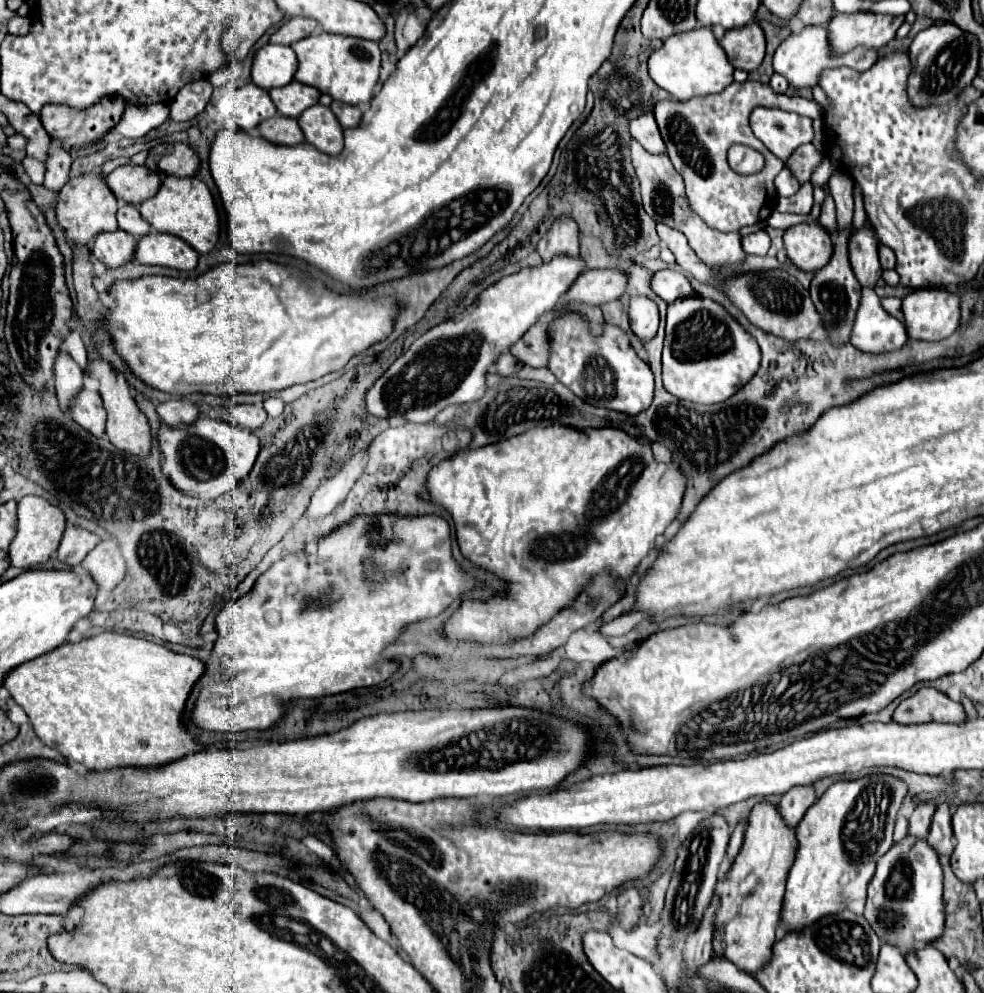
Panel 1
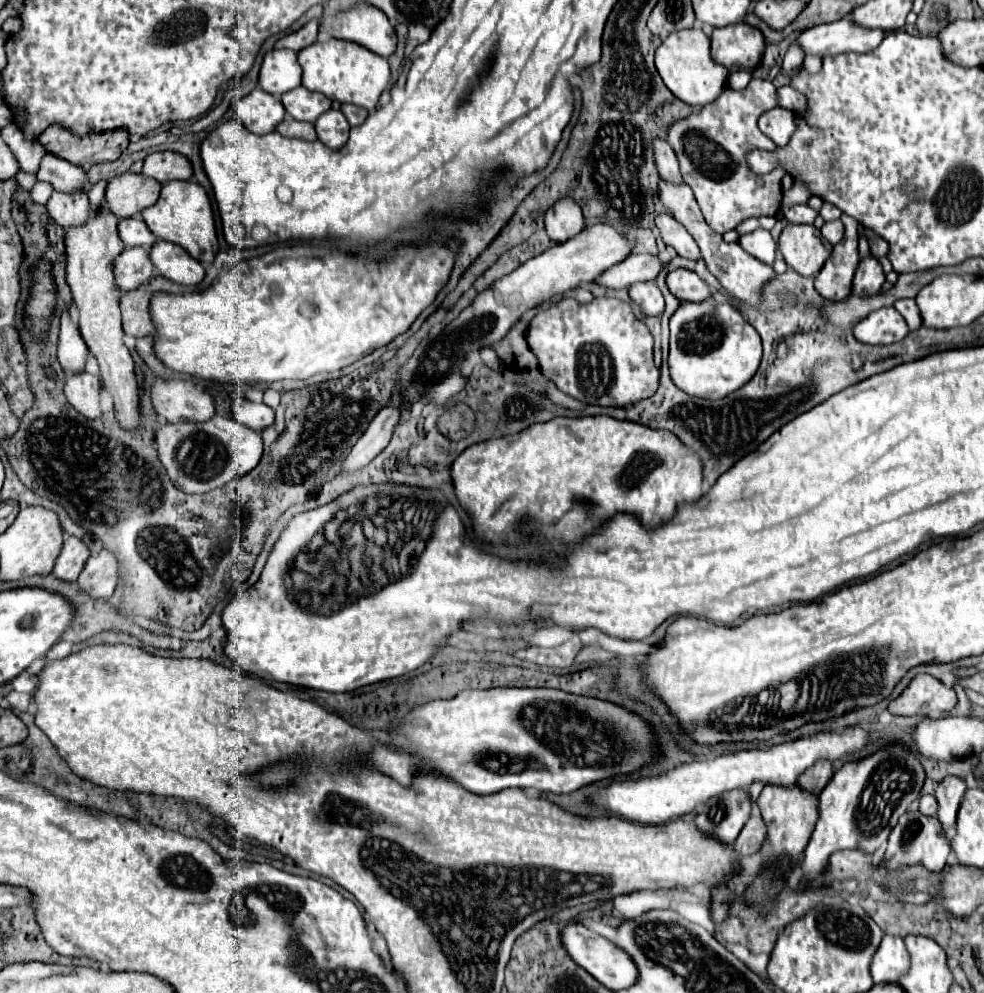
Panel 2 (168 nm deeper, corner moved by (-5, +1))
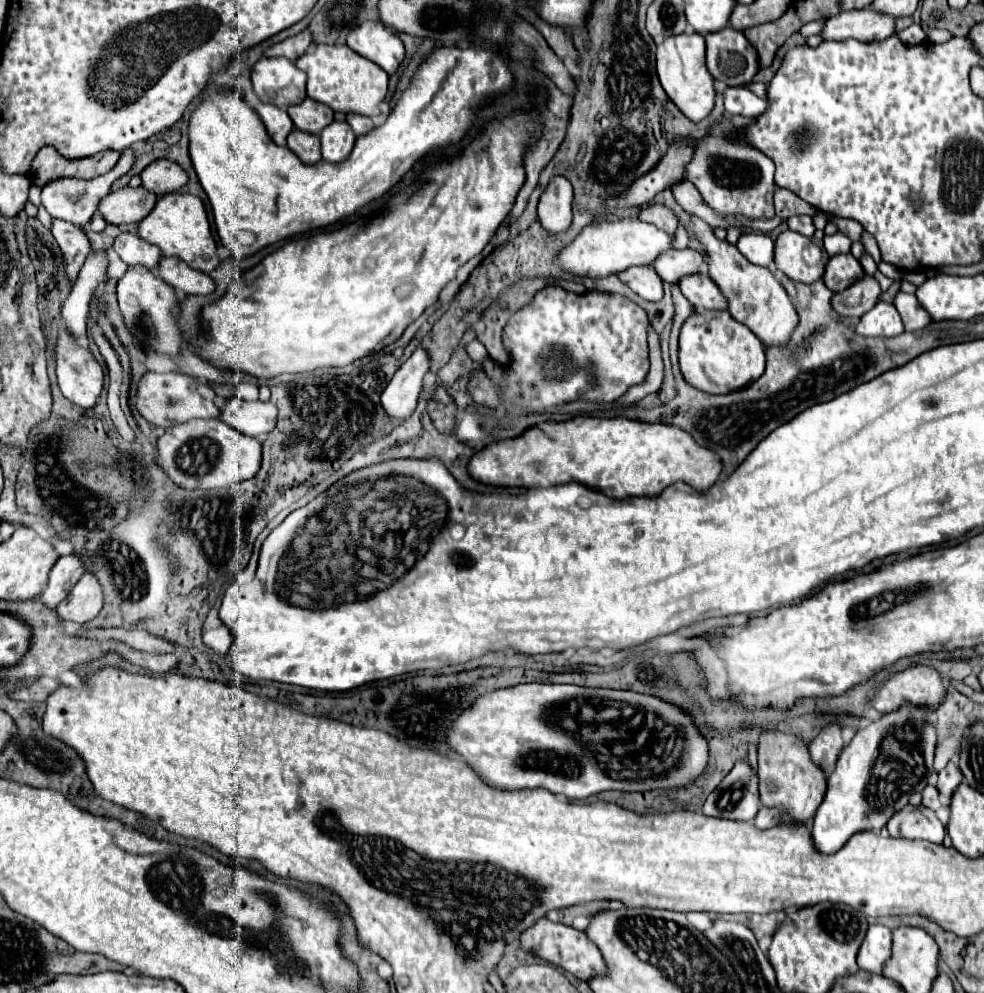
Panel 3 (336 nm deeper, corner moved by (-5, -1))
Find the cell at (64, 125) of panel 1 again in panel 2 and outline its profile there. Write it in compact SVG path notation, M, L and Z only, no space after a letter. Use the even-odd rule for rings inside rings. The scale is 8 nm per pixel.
M52 125L40 135L40 145L44 151L50 151L68 163L76 163L80 167L92 167L98 163L116 161L128 147L128 133L124 129L76 137L70 131Z

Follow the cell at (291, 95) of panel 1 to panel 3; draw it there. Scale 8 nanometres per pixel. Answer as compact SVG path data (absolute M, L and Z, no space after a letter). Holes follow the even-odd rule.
M308 97L298 105L290 105L288 115L294 121L296 129L314 135L318 135L326 125L334 121L334 111L328 105L320 101L312 101Z

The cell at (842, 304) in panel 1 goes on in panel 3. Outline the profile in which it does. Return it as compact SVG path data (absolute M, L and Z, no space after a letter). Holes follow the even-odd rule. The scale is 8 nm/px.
M840 253L840 255L830 257L822 281L830 291L838 293L862 277L864 277L864 269L860 261L852 253L846 253L846 255Z

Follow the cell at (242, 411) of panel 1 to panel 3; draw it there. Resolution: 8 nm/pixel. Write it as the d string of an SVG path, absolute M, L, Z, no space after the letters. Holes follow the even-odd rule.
M236 395L226 401L220 419L244 435L262 439L276 427L276 407L262 401L244 401Z

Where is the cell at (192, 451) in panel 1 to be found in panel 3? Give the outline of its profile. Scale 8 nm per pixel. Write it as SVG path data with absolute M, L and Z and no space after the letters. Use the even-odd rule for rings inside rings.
M194 419L168 427L158 439L158 459L166 475L186 489L216 489L252 479L260 469L262 445L220 419Z

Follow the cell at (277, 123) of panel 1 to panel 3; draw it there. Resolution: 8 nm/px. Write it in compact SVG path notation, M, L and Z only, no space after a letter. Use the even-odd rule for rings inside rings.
M292 129L288 135L288 147L304 161L304 163L316 163L320 157L320 139L318 135L304 133L298 129Z

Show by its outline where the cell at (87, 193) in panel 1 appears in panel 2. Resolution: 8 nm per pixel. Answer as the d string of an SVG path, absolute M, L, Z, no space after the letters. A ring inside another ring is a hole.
M106 205L88 217L88 223L82 227L74 227L66 231L66 255L68 255L68 267L66 267L66 279L72 289L78 317L80 317L80 333L88 345L88 349L96 355L100 365L100 381L110 389L114 397L116 417L124 429L132 429L140 421L140 409L138 409L138 385L134 377L134 361L124 345L124 331L120 323L120 299L114 293L114 259L120 251L124 251L122 239L118 237L118 219L106 209Z

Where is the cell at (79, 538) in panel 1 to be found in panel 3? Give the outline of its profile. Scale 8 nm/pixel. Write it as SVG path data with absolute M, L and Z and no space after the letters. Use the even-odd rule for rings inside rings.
M72 553L62 555L50 571L50 581L42 595L42 601L46 601L46 605L50 607L56 607L70 593L72 585L80 579L84 571L86 567L78 555L72 555Z

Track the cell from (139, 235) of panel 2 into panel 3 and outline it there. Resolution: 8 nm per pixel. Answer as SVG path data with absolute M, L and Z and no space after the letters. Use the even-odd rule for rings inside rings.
M120 233L112 247L126 265L146 265L148 269L156 269L160 259L160 249L142 241L136 233Z

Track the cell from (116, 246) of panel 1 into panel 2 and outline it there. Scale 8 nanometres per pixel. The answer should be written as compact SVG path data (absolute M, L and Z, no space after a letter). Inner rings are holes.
M132 247L114 259L114 275L120 291L134 291L156 277L146 247Z

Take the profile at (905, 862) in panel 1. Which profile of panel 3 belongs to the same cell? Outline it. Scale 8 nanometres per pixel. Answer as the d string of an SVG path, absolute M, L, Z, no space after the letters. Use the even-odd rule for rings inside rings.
M906 805L886 825L890 837L902 837L902 839L922 839L936 845L942 845L942 839L946 835L944 825L936 817L934 811L926 807L912 807Z

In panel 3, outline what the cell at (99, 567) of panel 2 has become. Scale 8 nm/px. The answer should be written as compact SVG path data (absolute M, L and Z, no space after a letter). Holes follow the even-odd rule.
M86 571L78 579L78 583L70 591L70 595L56 609L64 621L88 623L100 613L102 605L104 605L102 585L94 573Z

